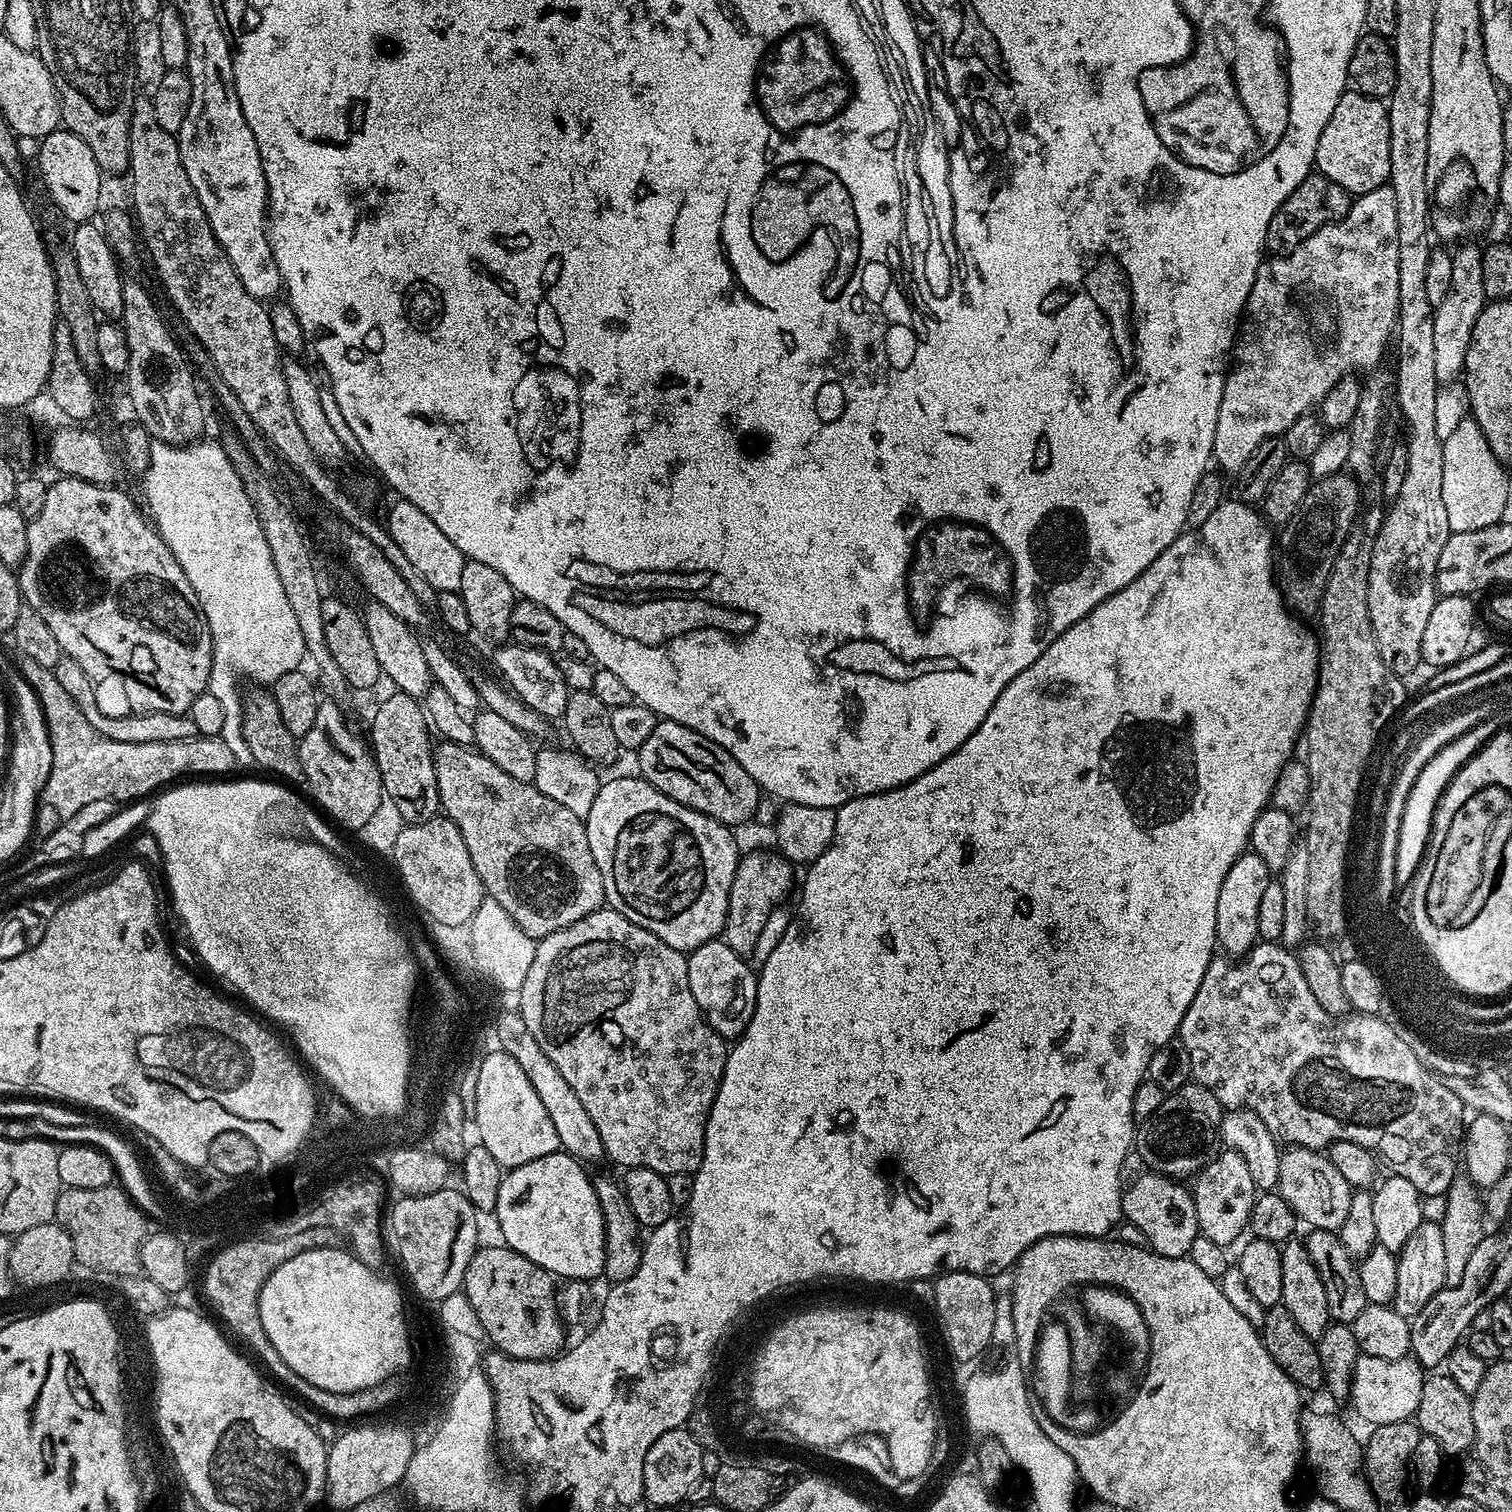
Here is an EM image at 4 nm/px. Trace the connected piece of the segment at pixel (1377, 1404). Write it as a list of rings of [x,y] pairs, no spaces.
[[[1362,1354],[1354,1366],[1350,1405],[1368,1426],[1412,1420],[1418,1410],[1418,1402],[1422,1399],[1425,1379],[1425,1368],[1410,1354],[1397,1360]]]

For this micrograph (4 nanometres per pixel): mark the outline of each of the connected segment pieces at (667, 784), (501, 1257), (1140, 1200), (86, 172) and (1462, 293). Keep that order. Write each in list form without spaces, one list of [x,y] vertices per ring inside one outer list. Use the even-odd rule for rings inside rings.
[[[660,718],[650,738],[642,742],[638,756],[639,775],[666,794],[666,798],[674,798],[674,802],[729,826],[753,819],[762,797],[761,788],[725,748],[710,742],[710,738],[678,722]]]
[[[507,1246],[500,1248],[477,1247],[470,1258],[470,1266],[466,1266],[464,1275],[464,1292],[470,1305],[477,1312],[478,1322],[483,1328],[483,1335],[493,1340],[495,1347],[505,1356],[513,1356],[519,1360],[551,1360],[565,1351],[564,1328],[561,1306],[558,1303],[558,1284],[552,1273],[542,1266],[530,1262],[522,1254],[518,1254]]]
[[[1148,1170],[1143,1174],[1145,1176],[1138,1177],[1129,1188],[1127,1185],[1123,1189],[1123,1219],[1142,1230],[1146,1236],[1146,1245],[1153,1252],[1166,1258],[1187,1256],[1190,1246],[1194,1246],[1194,1238],[1200,1235],[1191,1191],[1181,1181],[1162,1176],[1159,1172]]]
[[[67,130],[51,132],[40,146],[40,176],[53,202],[64,211],[66,219],[72,220],[73,225],[91,221],[95,217],[92,215],[100,208],[100,191],[104,188],[105,177],[90,146]]]
[[[1460,246],[1452,252],[1454,275],[1450,281],[1450,291],[1441,304],[1435,305],[1434,374],[1440,379],[1441,385],[1461,379],[1466,350],[1470,350],[1474,334],[1474,322],[1478,322],[1478,314],[1482,314],[1486,303],[1482,290],[1482,251],[1479,247],[1468,247],[1472,246]]]

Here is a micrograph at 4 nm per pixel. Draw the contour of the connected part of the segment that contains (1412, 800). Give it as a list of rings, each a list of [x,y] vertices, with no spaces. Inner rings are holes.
[[[1492,714],[1487,717],[1486,720],[1480,724],[1474,726],[1472,729],[1462,733],[1456,740],[1450,741],[1440,752],[1432,754],[1428,764],[1421,770],[1421,773],[1417,775],[1416,781],[1413,784],[1413,788],[1409,792],[1408,801],[1405,804],[1405,812],[1401,818],[1401,830],[1400,837],[1397,844],[1397,858],[1396,858],[1396,880],[1402,884],[1412,868],[1414,868],[1414,860],[1406,860],[1406,858],[1416,858],[1418,862],[1418,856],[1420,856],[1420,850],[1422,850],[1422,844],[1424,844],[1424,838],[1426,838],[1426,832],[1430,828],[1430,820],[1432,816],[1435,816],[1435,811],[1440,803],[1439,794],[1442,784],[1446,782],[1448,774],[1462,762],[1466,760],[1478,746],[1482,748],[1482,742],[1484,738],[1496,730],[1498,726],[1502,726],[1505,723],[1499,715]]]

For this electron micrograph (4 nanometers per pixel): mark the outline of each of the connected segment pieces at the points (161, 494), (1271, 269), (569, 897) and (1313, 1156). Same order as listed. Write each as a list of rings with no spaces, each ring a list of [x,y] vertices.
[[[206,439],[186,444],[153,443],[148,466],[142,472],[142,476],[144,476],[144,500],[148,503],[146,510],[150,515],[151,523],[166,542],[168,549],[178,558],[178,566],[182,566],[182,570],[186,570],[186,578],[190,578],[190,586],[194,586],[194,594],[198,598],[198,602],[204,611],[206,622],[210,626],[210,634],[212,635],[212,673],[208,679],[207,695],[209,697],[213,696],[216,699],[217,706],[220,707],[221,728],[218,729],[220,739],[226,742],[226,746],[230,746],[230,750],[234,750],[234,758],[237,765],[244,766],[244,764],[251,765],[253,761],[250,749],[246,744],[246,738],[243,737],[244,706],[242,693],[240,694],[239,690],[236,689],[236,683],[245,676],[248,680],[257,680],[257,685],[271,686],[276,683],[278,678],[282,678],[282,674],[290,674],[297,671],[303,665],[300,663],[305,663],[306,653],[302,630],[298,626],[297,620],[294,619],[294,610],[290,610],[290,602],[286,602],[286,590],[282,590],[282,582],[278,578],[278,570],[274,570],[274,558],[270,558],[270,546],[266,546],[266,534],[262,534],[262,526],[258,522],[258,514],[254,514],[254,506],[242,486],[242,478],[238,478],[238,470],[234,470],[223,443],[211,444]]]
[[[1390,186],[1379,188],[1378,190],[1370,190],[1366,194],[1355,197],[1348,205],[1348,212],[1340,220],[1335,220],[1333,224],[1327,224],[1322,226],[1322,230],[1318,230],[1314,234],[1310,234],[1310,238],[1306,238],[1306,242],[1302,242],[1298,247],[1289,252],[1286,256],[1278,256],[1275,258],[1268,258],[1263,261],[1258,270],[1258,274],[1254,278],[1254,286],[1250,290],[1250,298],[1246,302],[1244,307],[1243,317],[1238,325],[1238,331],[1236,333],[1236,343],[1234,345],[1234,359],[1231,361],[1228,374],[1224,377],[1224,389],[1222,390],[1222,406],[1218,406],[1218,426],[1216,427],[1216,433],[1214,434],[1214,446],[1212,447],[1212,459],[1215,467],[1219,469],[1221,473],[1231,474],[1239,473],[1240,469],[1246,466],[1246,462],[1250,458],[1250,454],[1254,454],[1254,450],[1258,450],[1258,446],[1262,446],[1264,440],[1269,440],[1272,436],[1283,437],[1284,432],[1290,427],[1294,426],[1294,422],[1298,422],[1298,418],[1309,415],[1322,401],[1330,394],[1330,390],[1334,390],[1334,386],[1339,380],[1351,377],[1353,374],[1360,374],[1356,372],[1364,372],[1363,374],[1371,373],[1373,370],[1381,367],[1382,361],[1380,360],[1384,356],[1384,351],[1389,351],[1390,341],[1393,339],[1396,331],[1396,319],[1398,318],[1398,206],[1394,202],[1394,190]]]
[[[440,742],[435,745],[432,757],[443,815],[458,826],[485,893],[506,910],[522,931],[533,938],[549,936],[605,907],[602,874],[594,854],[590,854],[583,819],[561,802],[542,794],[533,783],[510,778],[506,770],[494,766],[490,758],[471,747]]]
[[[1294,1147],[1285,1149],[1280,1155],[1279,1182],[1276,1190],[1294,1210],[1297,1219],[1308,1224],[1307,1227],[1330,1230],[1331,1232],[1338,1232],[1343,1222],[1346,1222],[1346,1217],[1350,1212],[1350,1198],[1354,1191],[1352,1185],[1346,1182],[1346,1178],[1339,1173],[1338,1168],[1330,1162],[1325,1153],[1317,1149]]]

